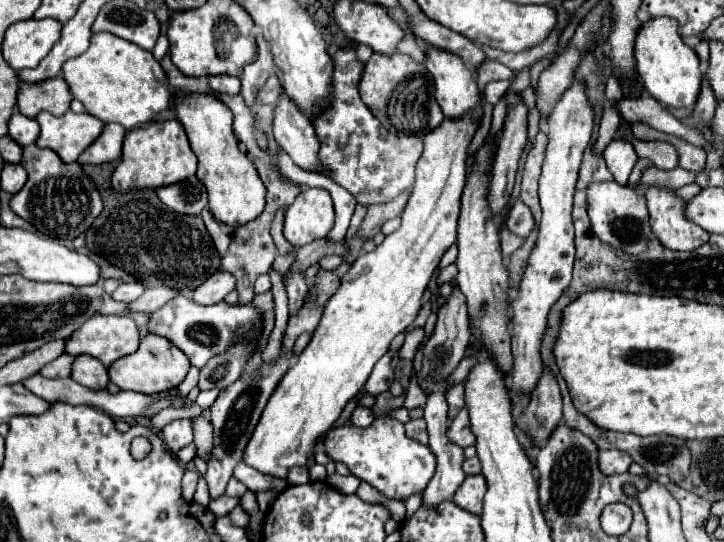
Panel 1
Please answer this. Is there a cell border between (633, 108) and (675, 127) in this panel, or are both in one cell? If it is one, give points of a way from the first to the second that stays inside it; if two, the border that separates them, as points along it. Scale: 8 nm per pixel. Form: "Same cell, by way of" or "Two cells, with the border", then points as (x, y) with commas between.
Same cell, by way of (655, 112)

